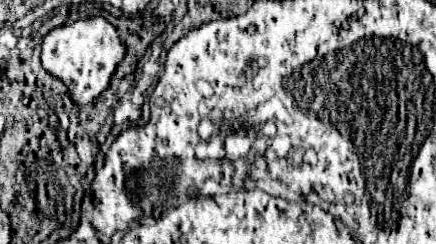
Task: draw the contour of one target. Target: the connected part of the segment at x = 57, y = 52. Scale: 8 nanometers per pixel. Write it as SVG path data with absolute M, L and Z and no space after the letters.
M93 17L87 21L79 19L71 25L49 31L43 39L41 63L49 75L61 79L67 85L77 105L93 105L97 103L99 95L109 87L111 75L123 61L125 53L127 47L121 41L115 25L111 25L105 17Z

